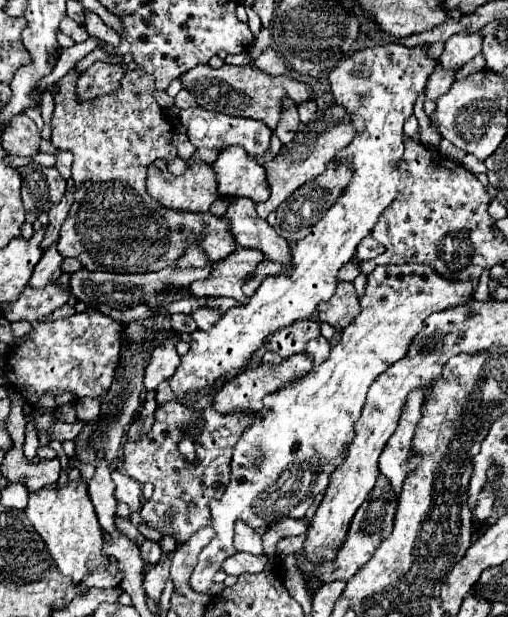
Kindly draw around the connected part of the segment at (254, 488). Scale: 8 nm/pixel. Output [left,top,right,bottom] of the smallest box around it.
[192,264,474,594]

